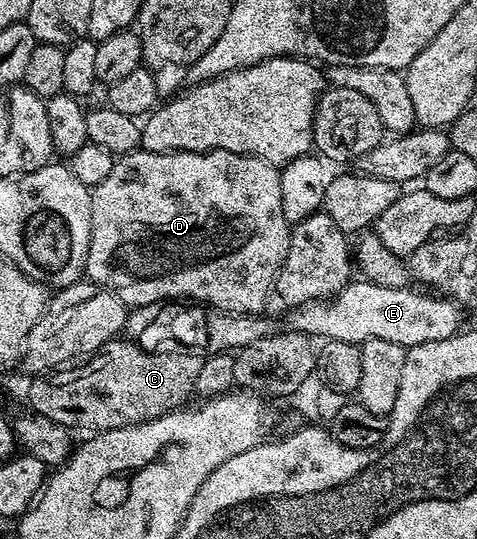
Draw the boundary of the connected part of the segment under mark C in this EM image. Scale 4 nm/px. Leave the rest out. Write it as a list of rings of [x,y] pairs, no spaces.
[[[112,339],[98,350],[99,361],[90,365],[86,360],[74,367],[63,367],[50,375],[39,375],[27,389],[30,407],[36,414],[47,416],[53,423],[87,431],[119,429],[123,425],[140,425],[157,419],[166,413],[174,413],[188,404],[191,392],[196,392],[197,379],[201,375],[204,358],[195,351],[177,353],[150,353],[130,339]]]

